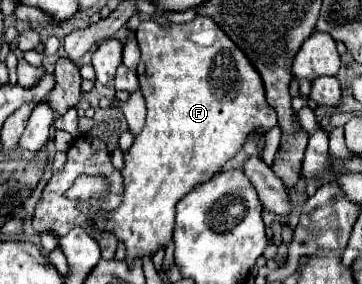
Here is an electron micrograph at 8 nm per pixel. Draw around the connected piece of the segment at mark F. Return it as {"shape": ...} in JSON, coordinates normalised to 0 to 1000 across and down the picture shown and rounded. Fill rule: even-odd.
{"shape":[[[541,56],[519,85],[475,92],[442,92],[420,70],[387,77],[376,141],[392,176],[381,282],[409,373],[403,437],[370,486],[365,514],[343,535],[337,711],[304,746],[276,739],[249,761],[265,810],[298,810],[331,852],[343,852],[354,937],[365,937],[370,915],[425,901],[442,873],[470,859],[481,810],[481,732],[486,711],[514,690],[514,676],[602,613],[613,585],[663,535],[696,465],[740,465],[762,444],[762,394],[735,359],[729,296],[713,254],[669,190],[669,176],[591,85],[586,63]]]}

